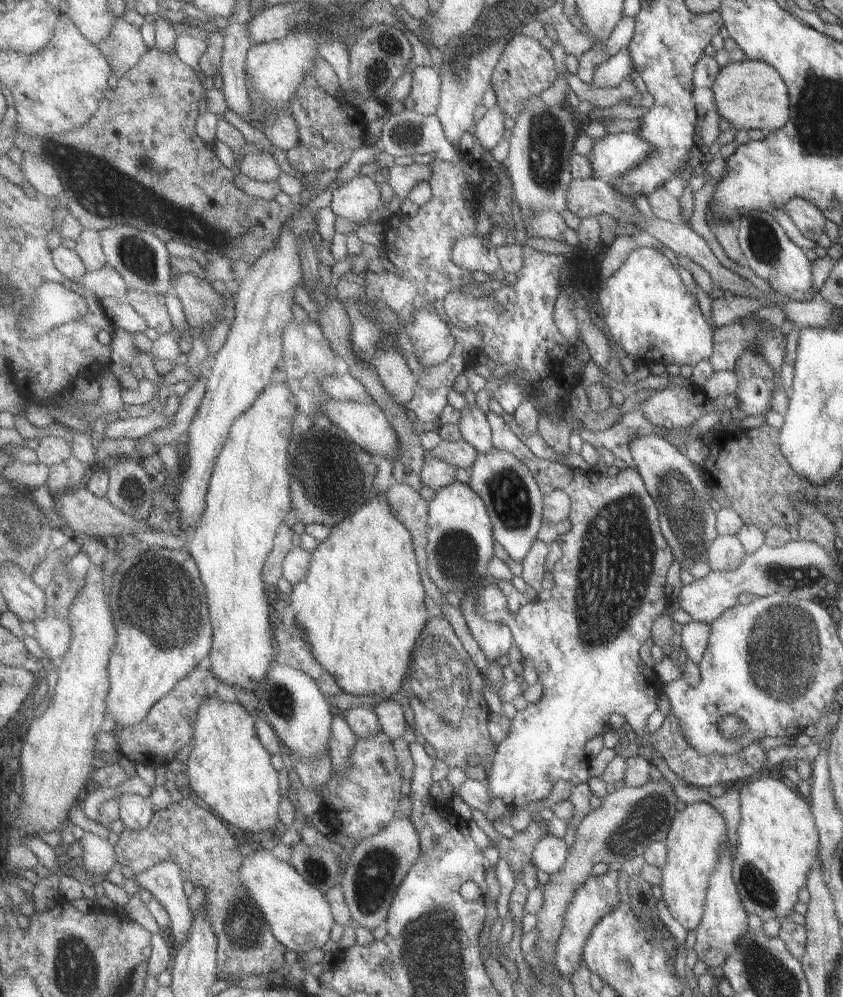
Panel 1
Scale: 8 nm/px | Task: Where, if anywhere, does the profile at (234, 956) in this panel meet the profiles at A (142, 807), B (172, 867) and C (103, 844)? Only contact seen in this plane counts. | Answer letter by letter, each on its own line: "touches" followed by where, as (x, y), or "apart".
A: touches (141, 829)
B: touches (162, 861)
C: touches (115, 854)

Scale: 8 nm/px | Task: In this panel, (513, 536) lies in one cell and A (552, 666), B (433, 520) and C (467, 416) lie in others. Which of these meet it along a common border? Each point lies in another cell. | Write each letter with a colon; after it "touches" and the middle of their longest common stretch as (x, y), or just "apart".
A: touches (525, 467)
B: touches (487, 509)
C: touches (487, 451)

